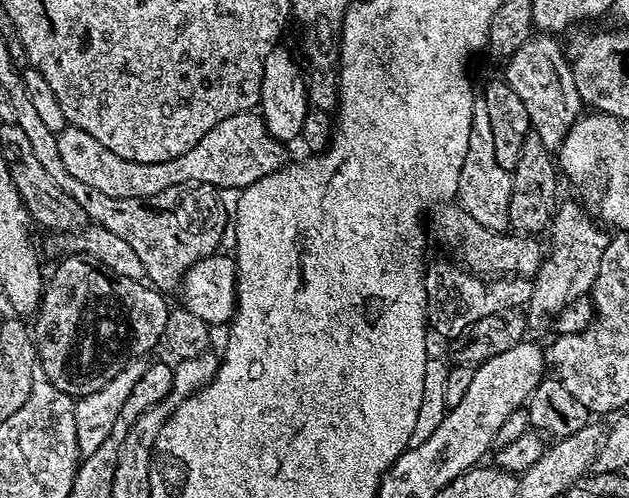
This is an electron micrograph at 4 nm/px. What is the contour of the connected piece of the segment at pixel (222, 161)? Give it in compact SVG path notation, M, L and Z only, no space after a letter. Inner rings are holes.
M257 111L223 119L223 123L211 127L191 151L163 163L135 163L123 159L115 155L115 151L107 151L103 143L76 125L66 124L65 130L57 134L57 150L59 159L63 159L63 167L67 167L79 183L87 183L87 187L95 187L95 191L103 191L103 195L112 197L150 197L176 185L212 185L221 191L240 191L282 168L287 161L285 149L282 142L269 134Z

